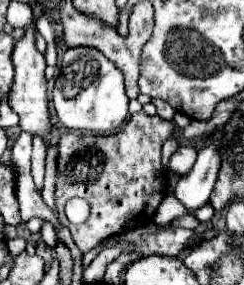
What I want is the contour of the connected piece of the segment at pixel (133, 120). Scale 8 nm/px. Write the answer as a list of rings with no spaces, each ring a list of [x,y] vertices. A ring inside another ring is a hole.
[[[132,114],[124,128],[110,136],[64,134],[58,142],[58,184],[56,206],[60,222],[72,232],[74,244],[86,254],[106,238],[122,230],[148,226],[164,198],[164,176],[160,178],[160,148],[174,134],[174,124],[160,116]],[[80,196],[90,202],[90,216],[84,224],[70,224],[64,216],[66,200]]]

